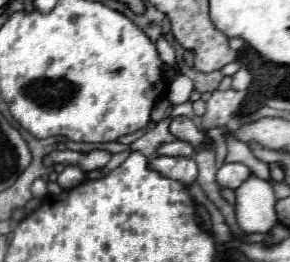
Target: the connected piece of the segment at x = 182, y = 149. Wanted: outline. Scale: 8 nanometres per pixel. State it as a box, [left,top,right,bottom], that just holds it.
[156,141,194,157]

